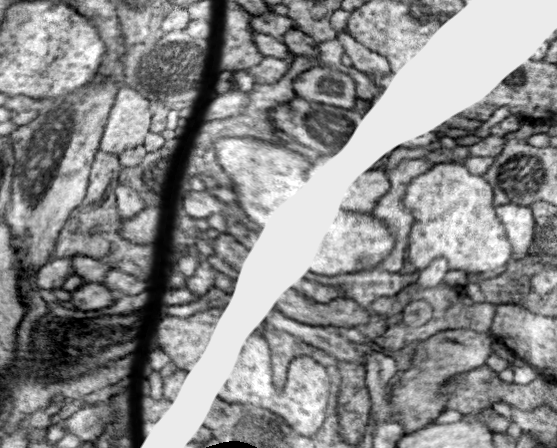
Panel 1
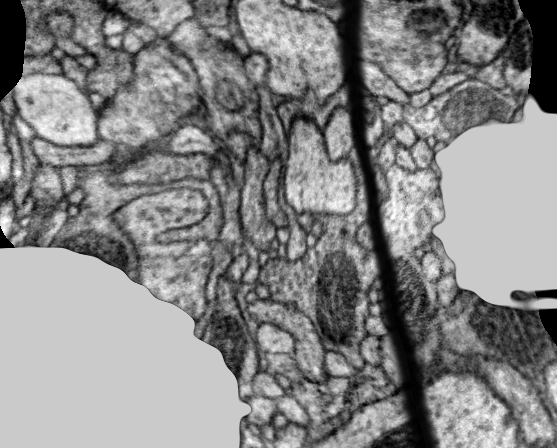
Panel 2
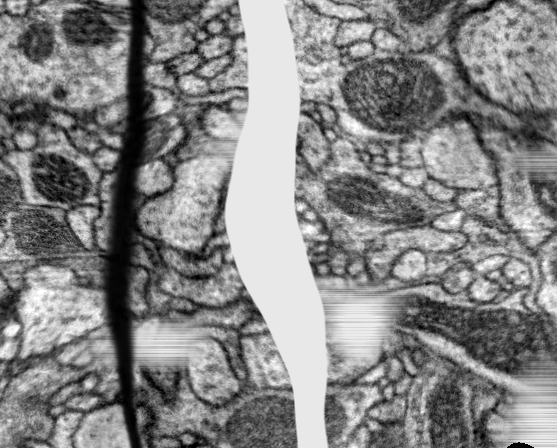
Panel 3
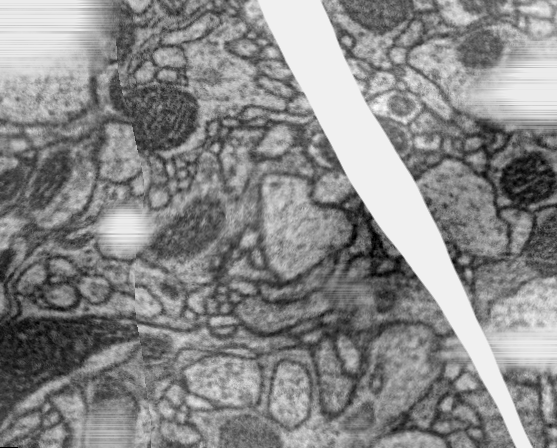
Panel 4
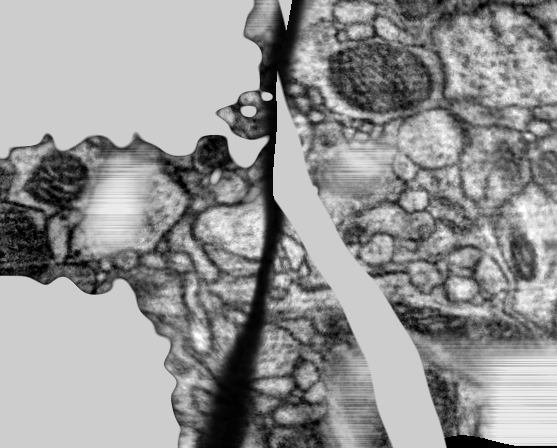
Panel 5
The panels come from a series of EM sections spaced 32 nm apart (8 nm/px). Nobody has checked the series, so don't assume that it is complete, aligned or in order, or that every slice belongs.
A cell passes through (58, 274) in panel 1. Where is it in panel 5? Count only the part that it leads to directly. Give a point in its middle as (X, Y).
(488, 273)

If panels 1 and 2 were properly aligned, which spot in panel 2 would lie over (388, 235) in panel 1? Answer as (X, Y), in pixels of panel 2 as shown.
(303, 114)

